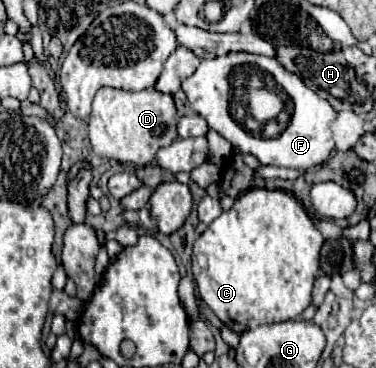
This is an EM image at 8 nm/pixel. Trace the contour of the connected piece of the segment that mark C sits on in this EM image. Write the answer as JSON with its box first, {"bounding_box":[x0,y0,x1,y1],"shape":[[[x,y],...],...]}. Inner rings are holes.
{"bounding_box":[193,188,323,334],"shape":[[[253,188],[235,200],[231,210],[215,218],[193,246],[193,276],[199,296],[237,334],[261,324],[275,324],[297,318],[311,304],[315,274],[319,272],[319,250],[323,236],[305,208],[283,190]]]}

